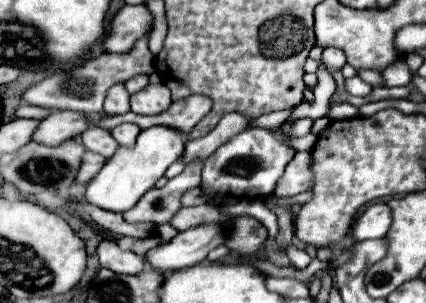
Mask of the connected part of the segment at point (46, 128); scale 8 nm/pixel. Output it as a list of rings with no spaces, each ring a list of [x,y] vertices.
[[[53,112],[51,116],[47,116],[45,120],[39,122],[39,126],[35,128],[31,140],[37,144],[49,144],[49,146],[57,146],[81,132],[85,132],[89,126],[89,118],[87,114],[81,112]]]

